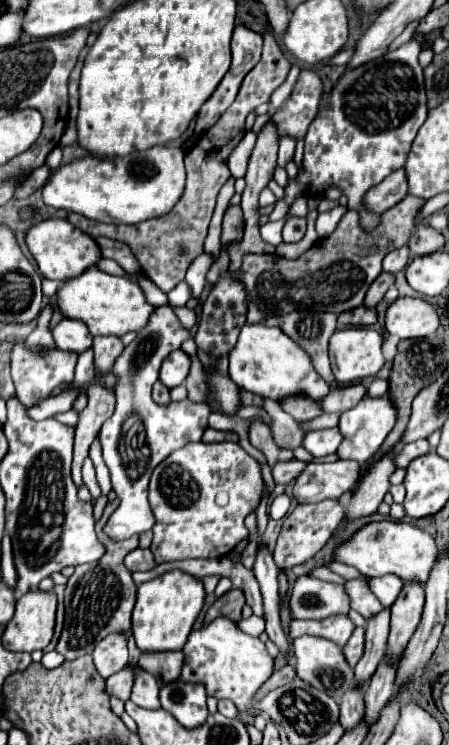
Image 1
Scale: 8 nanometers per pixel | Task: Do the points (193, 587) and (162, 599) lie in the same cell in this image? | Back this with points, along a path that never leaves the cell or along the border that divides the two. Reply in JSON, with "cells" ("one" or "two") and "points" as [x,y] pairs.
{"cells":"one","points":[[172,597]]}

